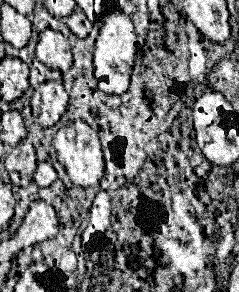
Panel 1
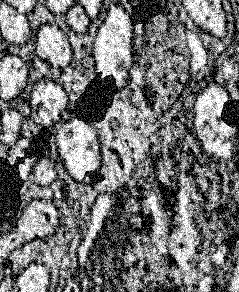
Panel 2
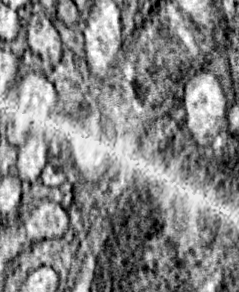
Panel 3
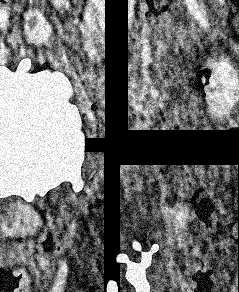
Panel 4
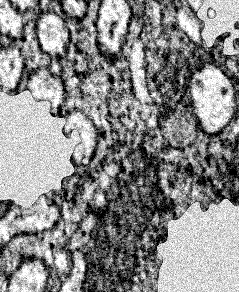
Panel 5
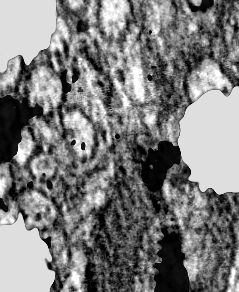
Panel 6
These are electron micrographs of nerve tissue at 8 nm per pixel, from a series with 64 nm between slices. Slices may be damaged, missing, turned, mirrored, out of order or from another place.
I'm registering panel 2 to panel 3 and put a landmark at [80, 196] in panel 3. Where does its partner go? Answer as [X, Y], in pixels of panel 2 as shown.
[71, 193]

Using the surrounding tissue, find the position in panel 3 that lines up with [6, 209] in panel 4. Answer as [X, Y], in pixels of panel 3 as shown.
[31, 207]

